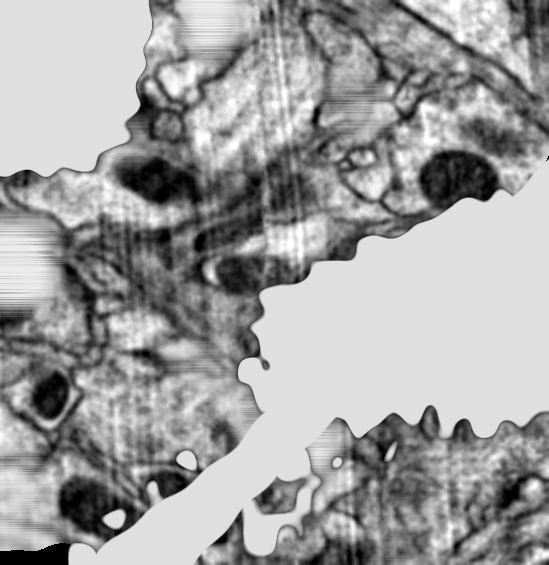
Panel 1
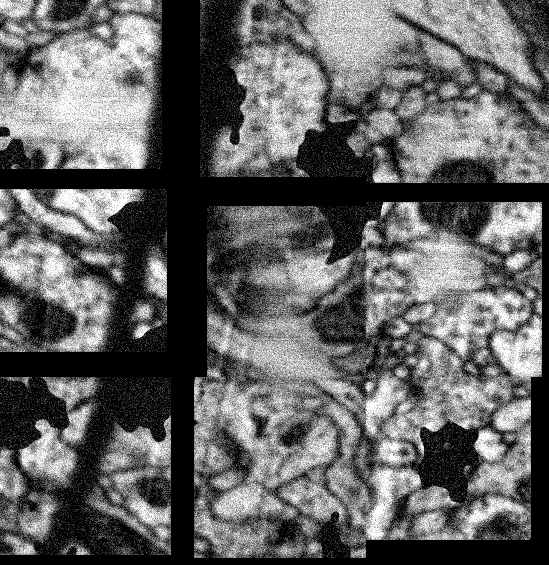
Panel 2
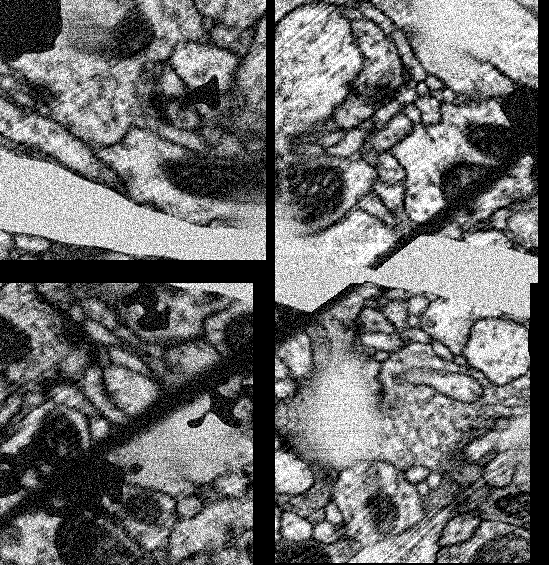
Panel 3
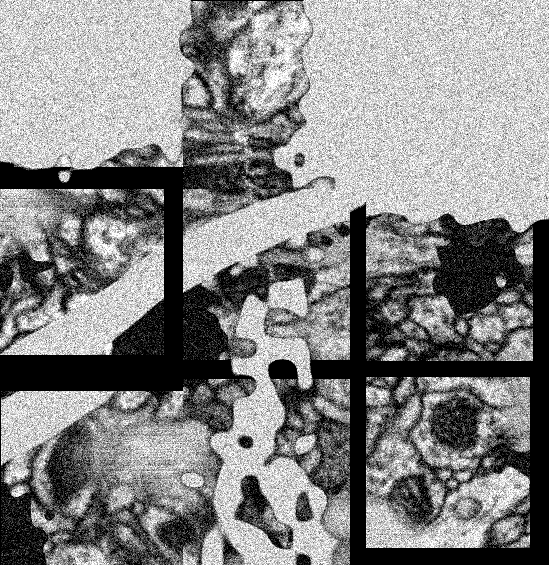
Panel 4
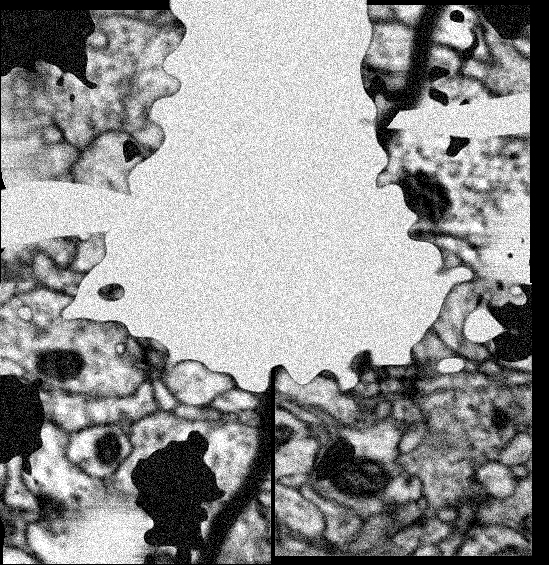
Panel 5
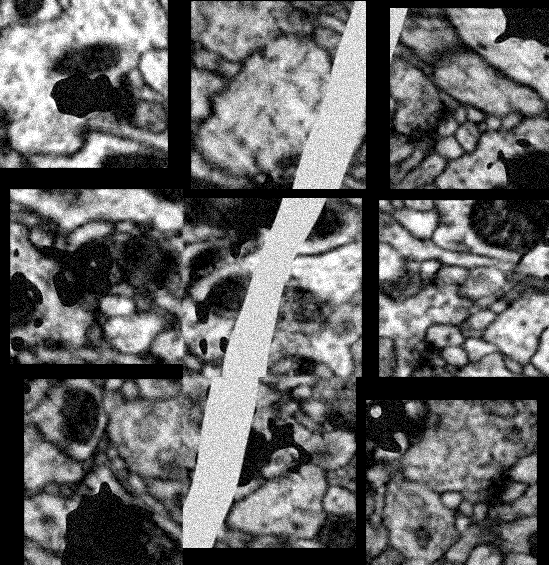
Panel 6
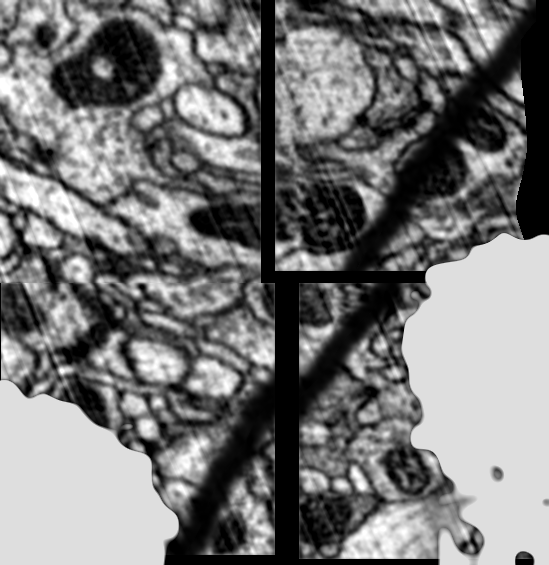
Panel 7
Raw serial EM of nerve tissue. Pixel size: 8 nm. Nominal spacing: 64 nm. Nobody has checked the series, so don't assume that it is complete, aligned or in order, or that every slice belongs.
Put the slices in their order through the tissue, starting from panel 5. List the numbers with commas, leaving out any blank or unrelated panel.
5, 2, 1, 6, 3, 7, 4

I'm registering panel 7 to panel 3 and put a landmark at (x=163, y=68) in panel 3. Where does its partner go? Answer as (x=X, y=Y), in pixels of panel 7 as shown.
(x=165, y=112)

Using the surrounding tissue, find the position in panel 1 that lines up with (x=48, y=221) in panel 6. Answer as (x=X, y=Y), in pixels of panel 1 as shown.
(x=50, y=224)

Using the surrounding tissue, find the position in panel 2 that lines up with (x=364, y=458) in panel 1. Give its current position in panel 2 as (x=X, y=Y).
(x=336, y=425)

